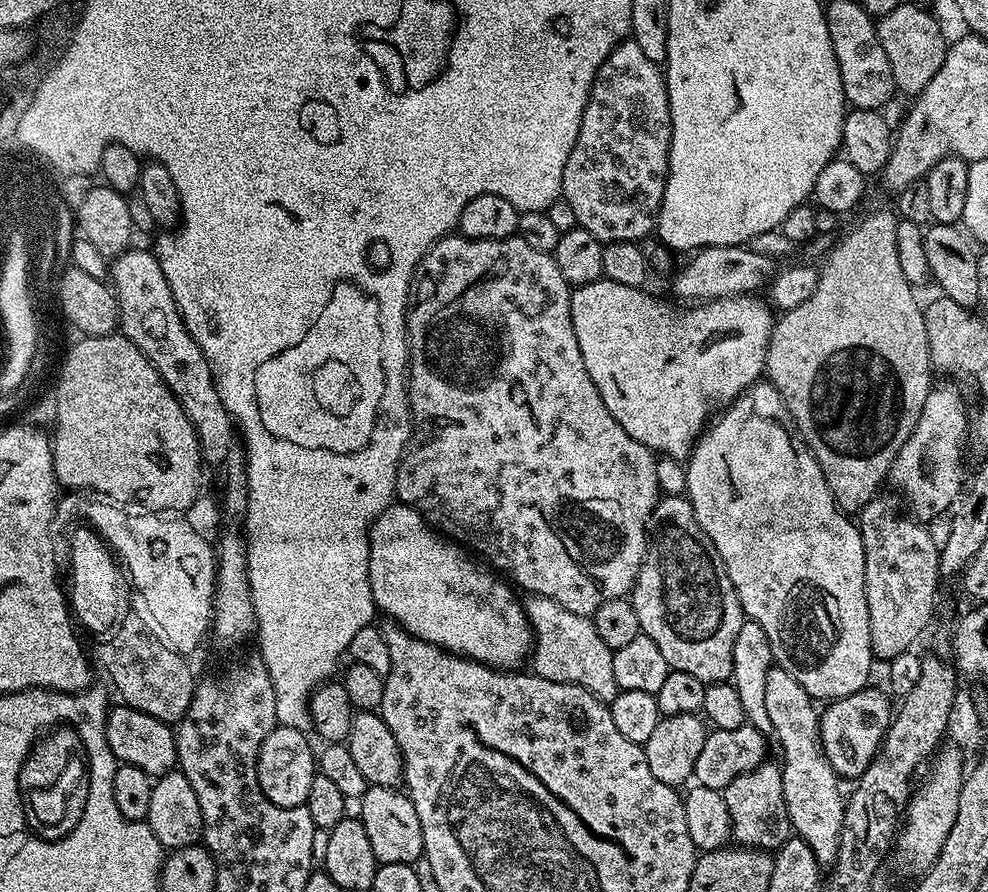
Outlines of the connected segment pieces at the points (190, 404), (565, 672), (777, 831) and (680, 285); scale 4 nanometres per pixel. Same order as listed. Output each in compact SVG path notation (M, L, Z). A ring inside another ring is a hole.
M129 247L110 264L110 287L116 293L116 305L120 307L119 331L134 342L142 354L146 354L174 398L178 398L182 410L186 410L186 418L190 418L200 440L201 461L205 465L223 465L234 442L233 418L212 383L212 368L206 362L203 350L186 330L184 318L174 302L174 294L170 294L170 286L166 282L166 274L162 274L159 260L151 251L143 252L136 247Z
M529 595L527 599L523 601L524 612L532 623L534 637L530 653L531 671L550 682L577 684L602 701L612 701L618 691L614 682L613 649L598 638L598 630L594 630L591 619L574 614L545 596Z
M765 762L758 765L754 770L734 778L734 782L727 784L722 793L732 819L731 839L737 845L775 850L781 848L793 835L782 790L782 768L779 763Z
M739 244L701 248L689 260L689 264L677 274L676 281L672 284L672 292L677 296L675 299L688 300L680 302L703 302L752 294L759 291L758 288L763 283L765 285L774 272L772 258L766 254L756 254L749 246Z

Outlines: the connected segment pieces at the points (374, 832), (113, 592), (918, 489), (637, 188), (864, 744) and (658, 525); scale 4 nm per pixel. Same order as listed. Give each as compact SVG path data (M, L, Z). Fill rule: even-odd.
M373 784L360 797L358 807L358 818L366 830L366 838L370 838L377 864L402 862L415 865L423 857L422 822L418 822L418 810L414 810L414 802L408 797L407 791Z
M76 529L70 538L70 584L68 601L73 617L98 636L109 633L119 621L118 564L108 546L95 529Z
M944 383L948 384L942 385L941 388L940 385L933 387L932 392L926 398L926 402L922 406L922 414L918 418L910 438L906 438L902 450L896 455L896 461L892 463L890 473L890 484L897 489L892 488L902 494L909 509L912 507L911 515L924 522L929 522L928 520L934 519L935 516L942 515L944 511L945 515L960 499L962 489L966 484L966 476L964 480L964 444L966 448L970 440L970 412L967 407L964 409L964 400L960 397L959 390L952 385L955 383Z
M629 38L623 40L621 44L616 47L613 52L606 58L606 62L602 62L602 66L596 72L596 77L592 83L592 89L588 95L588 101L586 102L586 110L582 114L582 122L580 123L580 129L578 130L578 138L574 142L574 150L570 150L570 158L566 158L566 170L562 170L562 198L566 202L570 202L571 208L574 209L574 218L576 219L579 227L590 230L590 234L594 234L594 238L598 238L600 243L613 244L614 242L644 242L644 239L649 235L650 237L655 233L656 220L660 216L660 207L662 206L662 198L664 197L664 191L666 190L666 182L668 181L668 155L670 154L670 142L672 141L672 123L670 122L670 102L668 101L668 82L665 73L662 71L661 65L654 63L654 61L646 58L642 54L642 49L638 46L638 42Z
M869 686L840 700L831 701L825 707L828 709L820 712L820 744L837 776L859 778L880 750L894 719L894 704L888 701L889 693L884 692Z
M687 495L668 496L656 501L652 521L648 530L648 545L636 584L632 587L630 599L638 614L640 631L650 637L654 646L662 650L669 669L682 674L694 674L705 686L723 684L732 679L734 638L745 620L744 608L738 594L726 574L726 566L714 550L714 542L702 530Z

